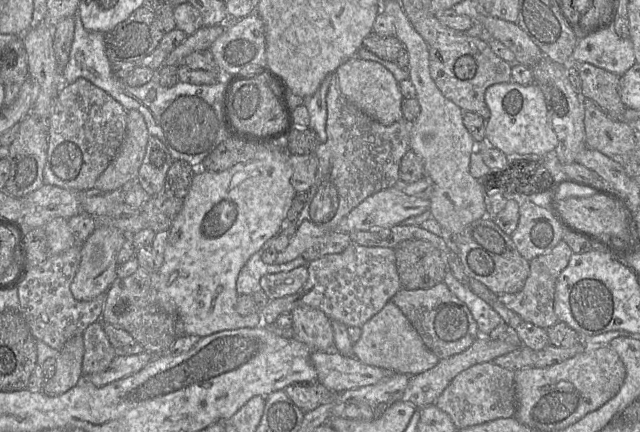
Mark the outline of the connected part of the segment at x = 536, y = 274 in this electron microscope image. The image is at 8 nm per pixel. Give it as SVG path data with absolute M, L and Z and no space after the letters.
M561 240L551 252L537 256L529 262L530 273L521 291L514 294L499 294L499 301L516 312L522 321L546 330L554 326L559 321L554 311L556 283L561 272L567 267L572 254L568 244Z

